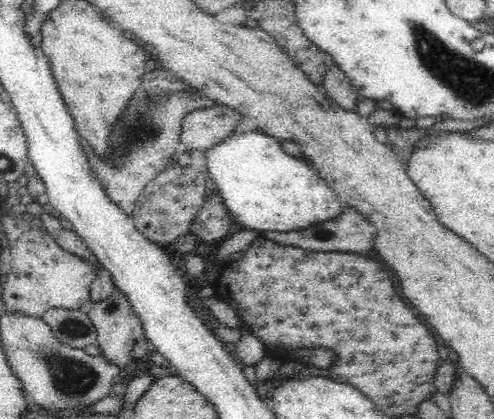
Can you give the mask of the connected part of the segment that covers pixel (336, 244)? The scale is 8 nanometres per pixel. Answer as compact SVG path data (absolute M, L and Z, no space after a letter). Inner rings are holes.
M350 207L344 208L344 213L337 220L330 220L320 225L301 229L298 231L280 233L278 231L261 231L259 235L282 245L294 245L312 251L346 251L346 253L370 253L372 241L376 237L376 227L368 223L366 218Z

